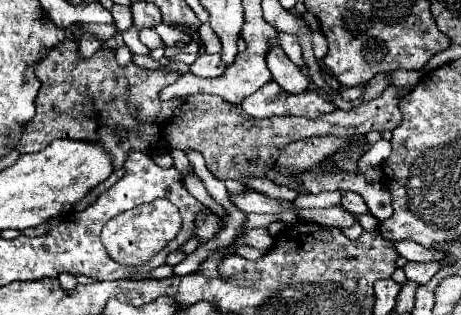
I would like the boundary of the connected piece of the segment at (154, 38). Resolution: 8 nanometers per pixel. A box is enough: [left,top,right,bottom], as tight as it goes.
[140,28,164,48]

